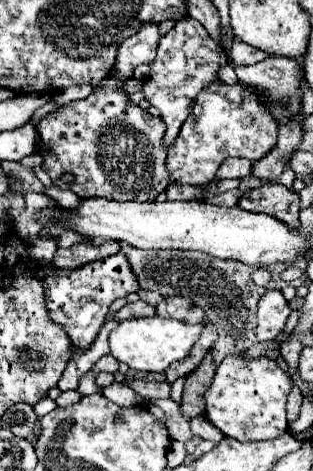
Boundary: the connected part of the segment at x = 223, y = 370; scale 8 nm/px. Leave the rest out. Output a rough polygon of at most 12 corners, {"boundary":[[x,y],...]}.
{"boundary":[[273,359],[221,361],[205,417],[241,443],[287,431],[289,375]]}

